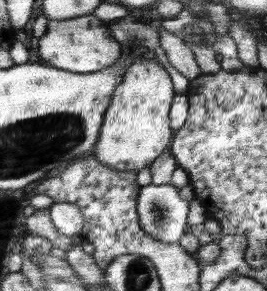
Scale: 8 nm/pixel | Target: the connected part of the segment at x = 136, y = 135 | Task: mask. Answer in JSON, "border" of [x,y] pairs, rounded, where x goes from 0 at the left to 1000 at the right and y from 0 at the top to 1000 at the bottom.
{"border":[[[517,196],[476,230],[461,282],[431,299],[378,464],[356,495],[363,546],[423,581],[476,588],[562,574],[640,495],[637,364],[655,337],[633,247],[581,203]]]}

